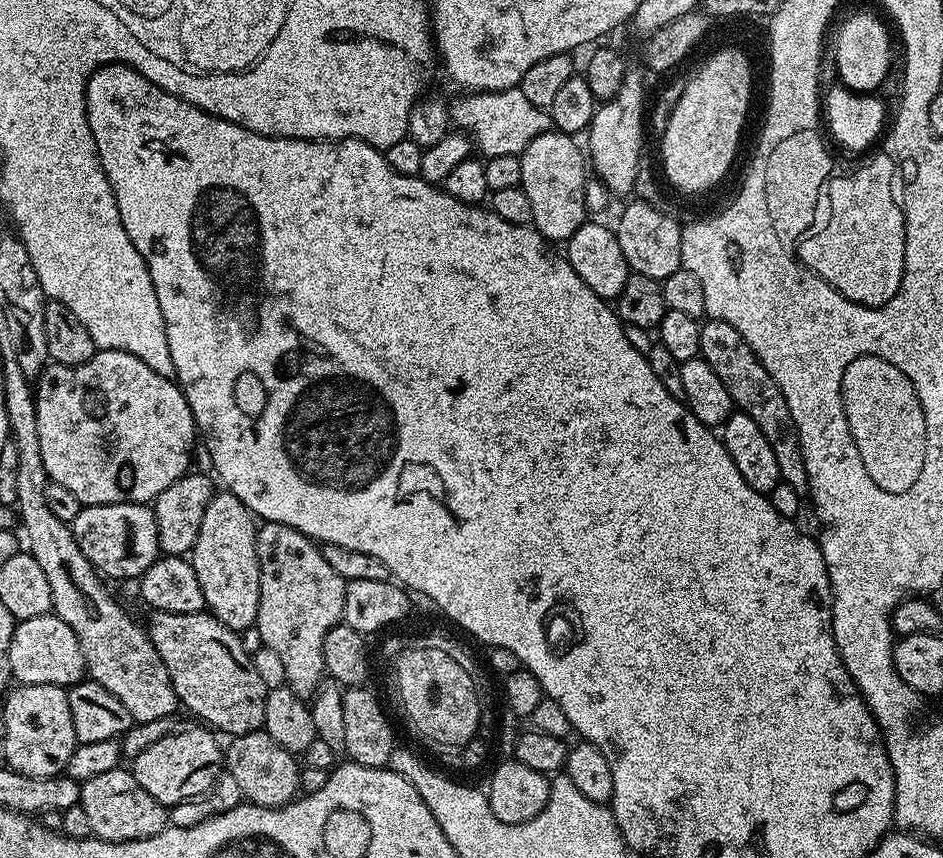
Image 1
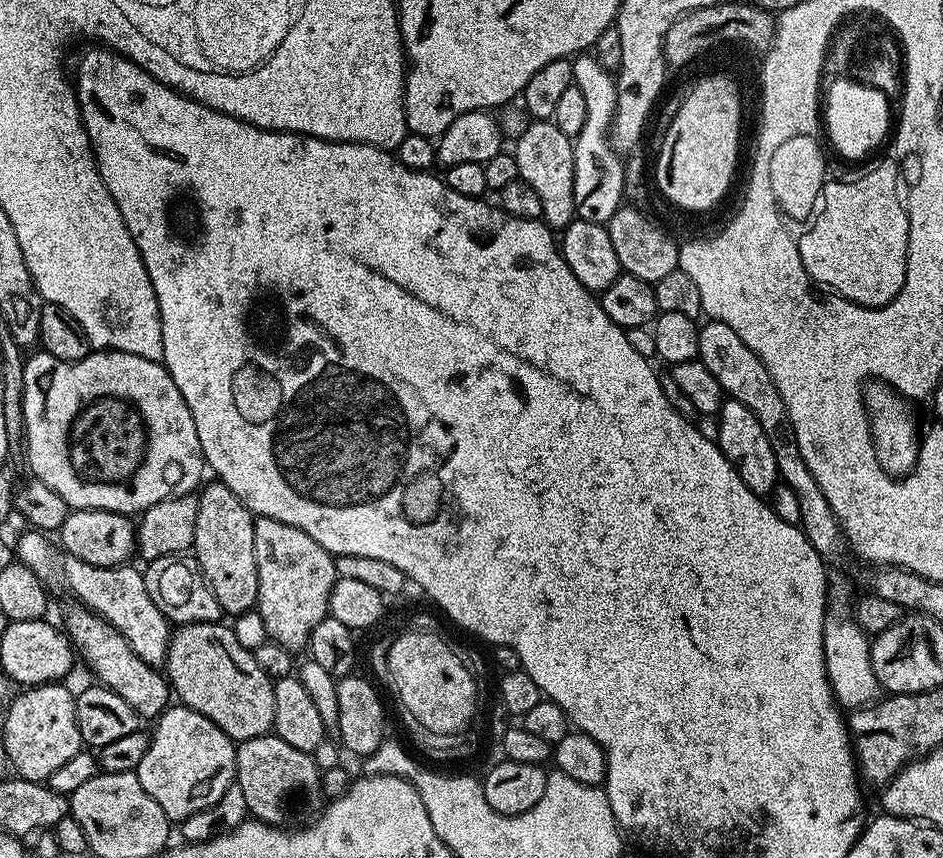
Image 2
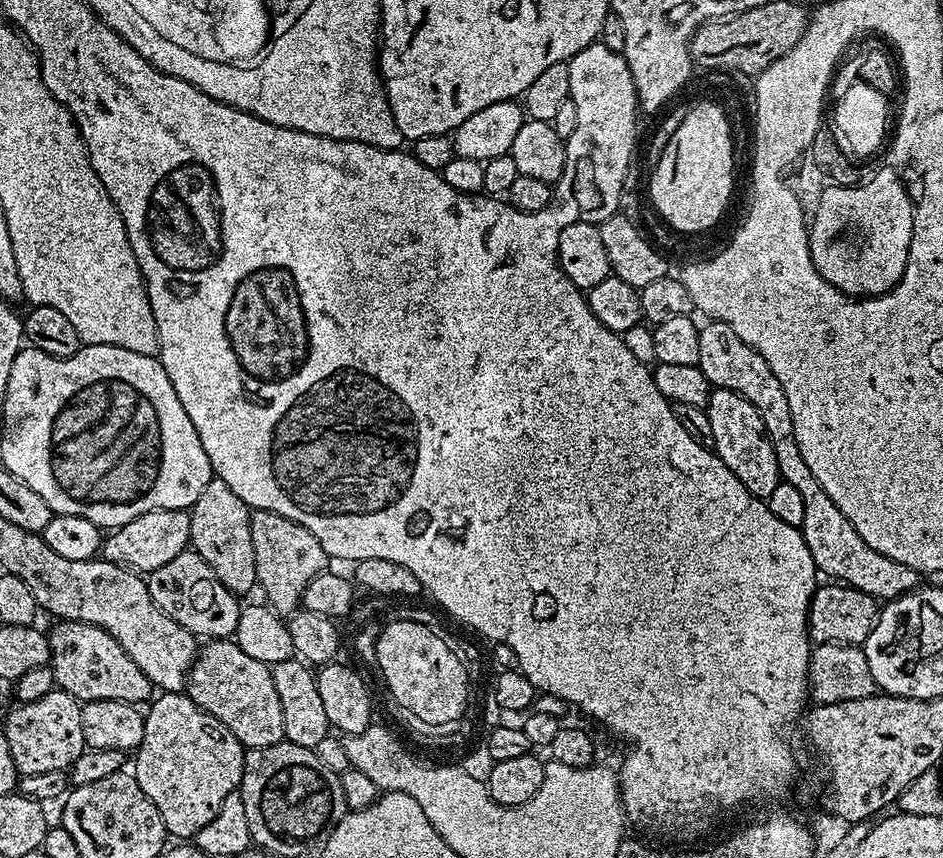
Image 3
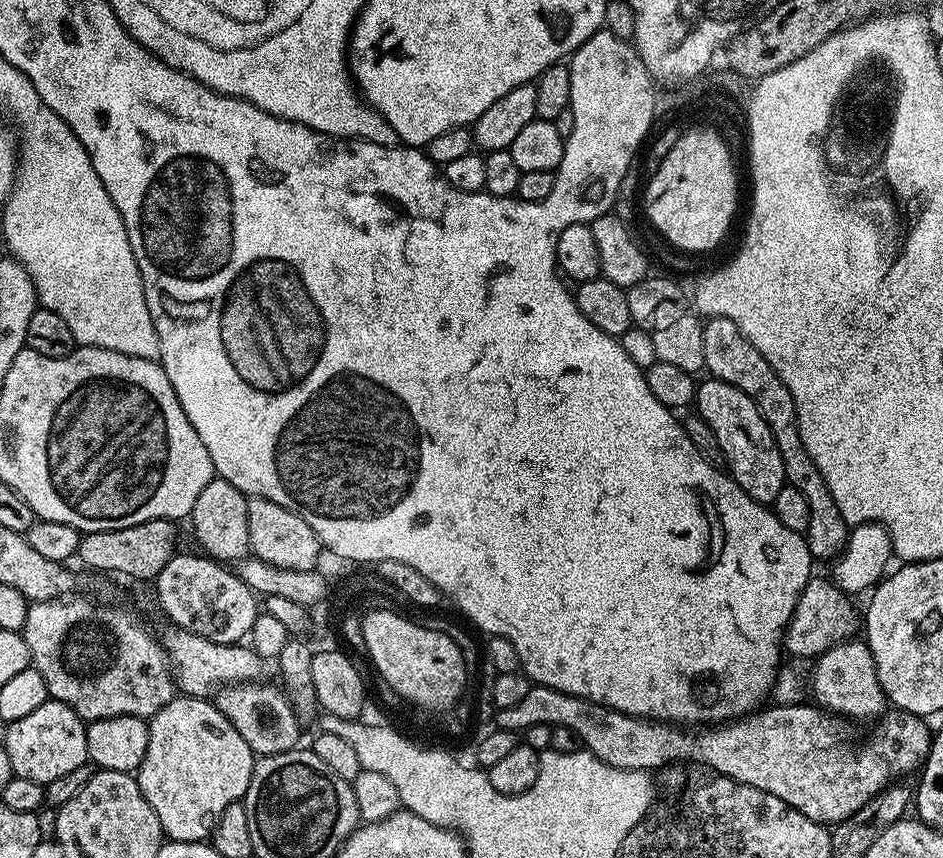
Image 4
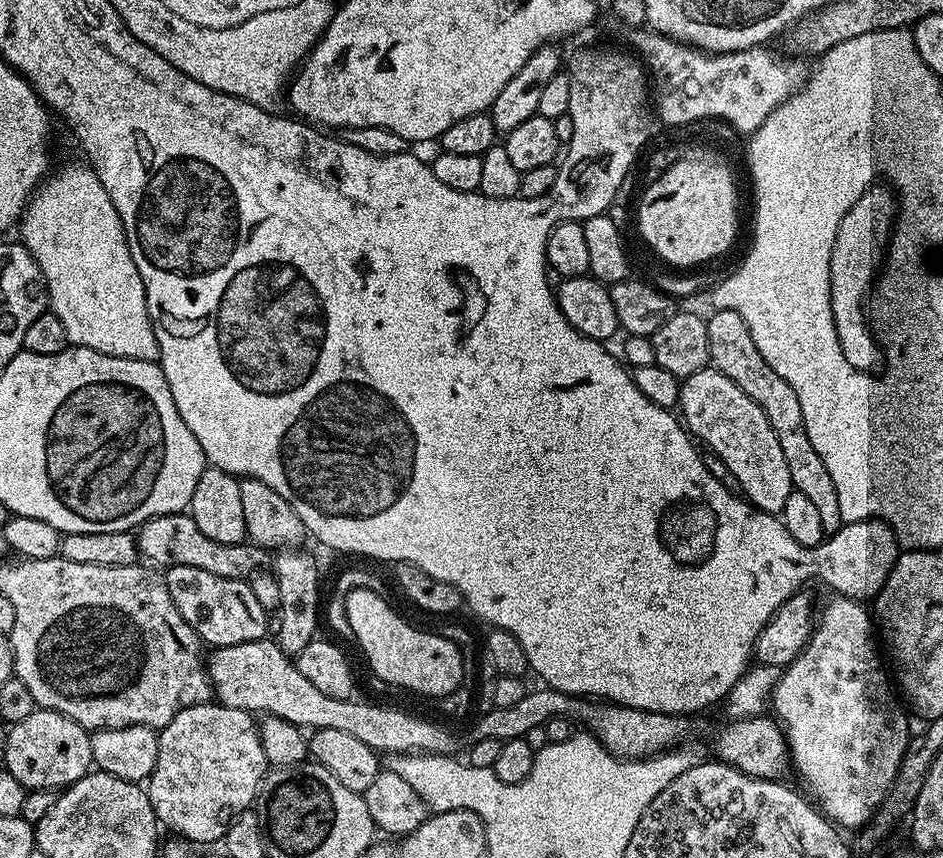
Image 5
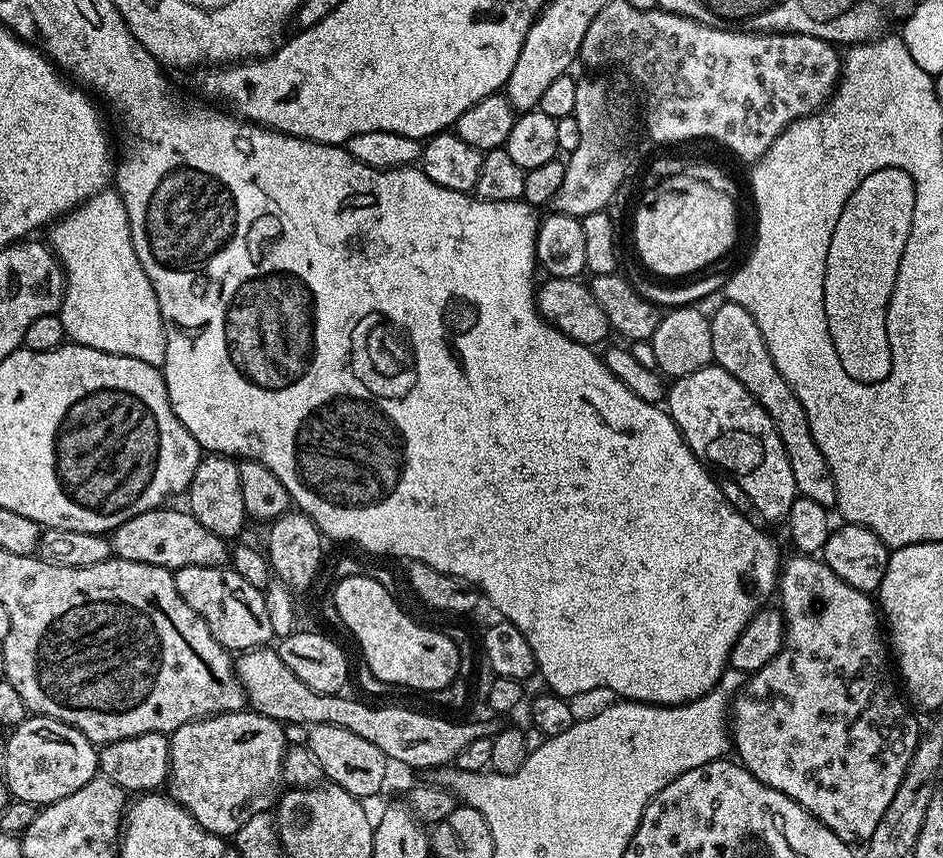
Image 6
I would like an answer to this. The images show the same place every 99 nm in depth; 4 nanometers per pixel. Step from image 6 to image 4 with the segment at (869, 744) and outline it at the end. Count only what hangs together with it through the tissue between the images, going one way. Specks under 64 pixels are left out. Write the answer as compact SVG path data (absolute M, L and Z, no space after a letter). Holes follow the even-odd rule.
M853 638L851 640L843 640L842 643L834 645L832 648L827 648L820 656L815 657L814 663L811 665L812 668L812 688L810 684L810 692L816 695L815 703L819 707L835 714L837 717L843 718L843 716L849 716L852 720L872 720L875 721L877 718L885 715L886 712L886 697L882 686L878 682L878 670L874 666L874 654L870 654L867 643L863 639Z

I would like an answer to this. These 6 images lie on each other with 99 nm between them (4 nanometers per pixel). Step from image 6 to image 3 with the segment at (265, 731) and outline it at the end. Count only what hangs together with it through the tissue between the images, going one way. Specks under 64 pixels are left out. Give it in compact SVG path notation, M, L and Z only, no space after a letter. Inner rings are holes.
M160 692L147 705L142 742L134 752L134 775L146 798L158 806L169 837L194 838L214 819L226 794L239 789L245 751L218 718L206 714L184 692Z

